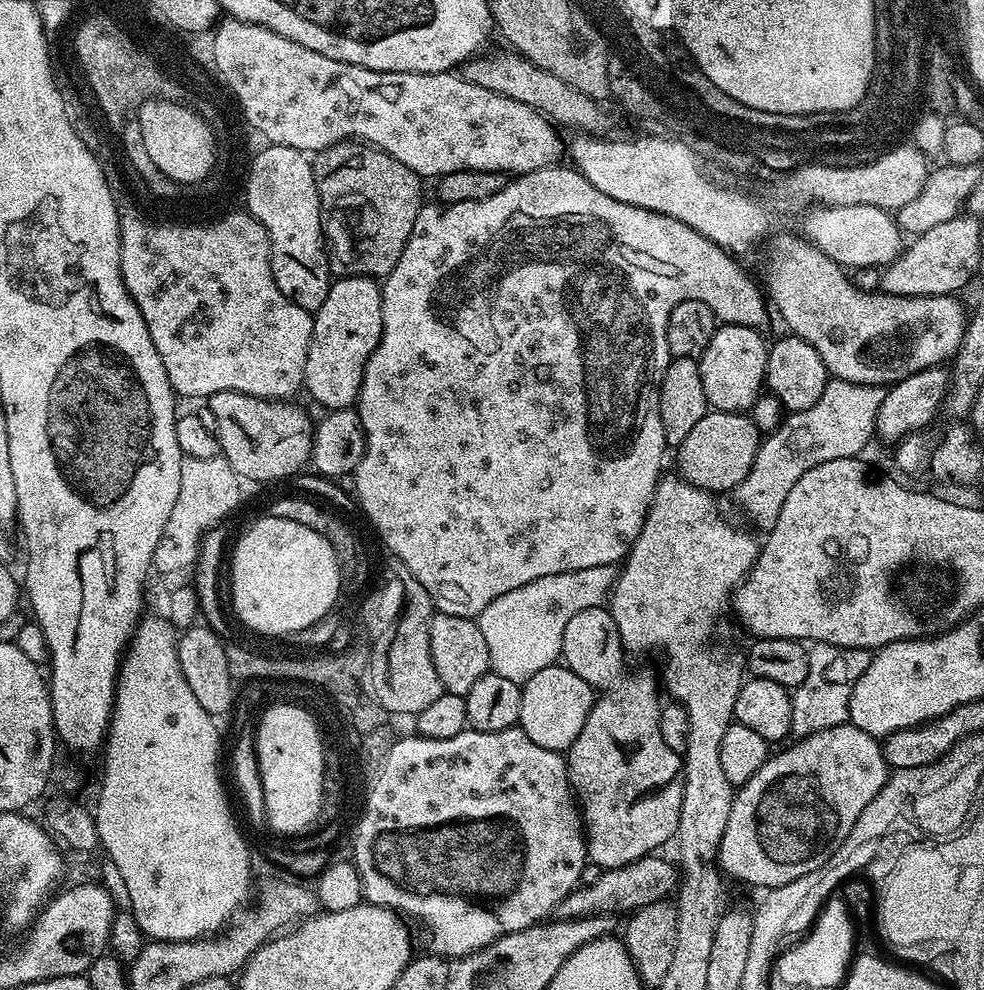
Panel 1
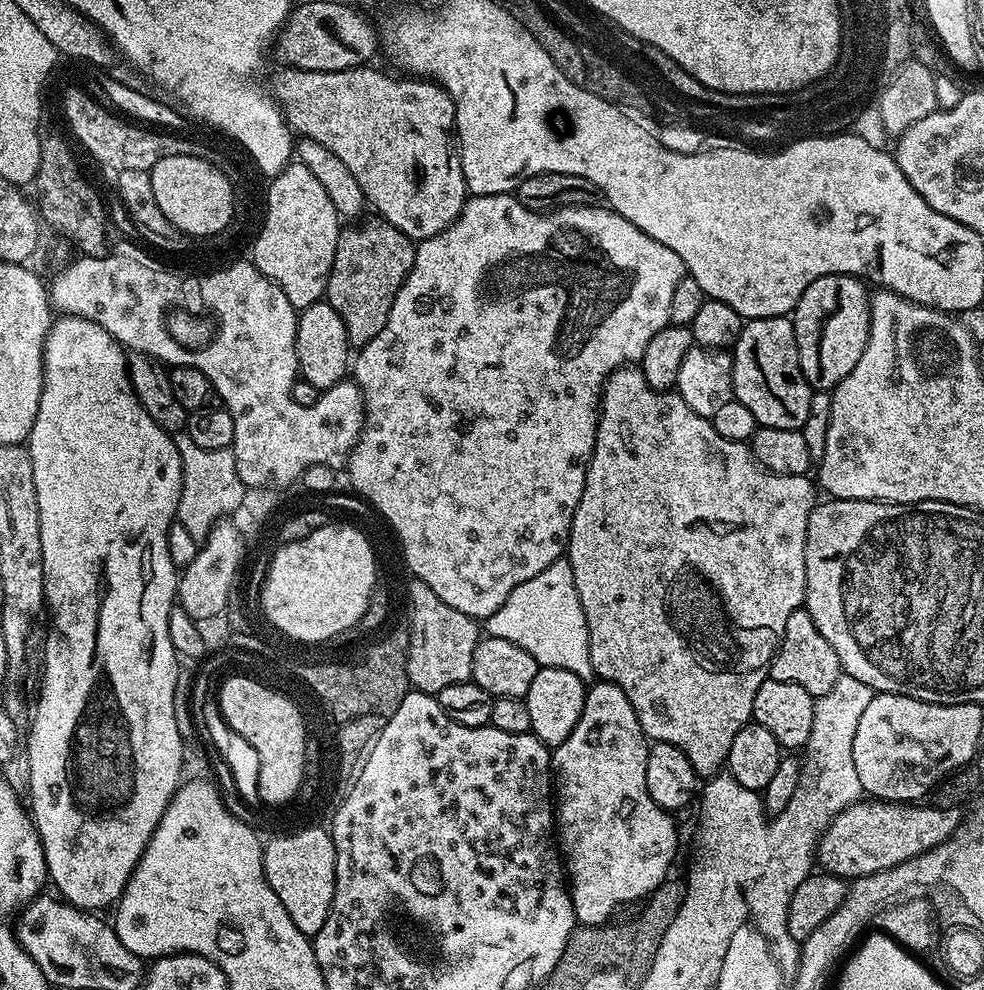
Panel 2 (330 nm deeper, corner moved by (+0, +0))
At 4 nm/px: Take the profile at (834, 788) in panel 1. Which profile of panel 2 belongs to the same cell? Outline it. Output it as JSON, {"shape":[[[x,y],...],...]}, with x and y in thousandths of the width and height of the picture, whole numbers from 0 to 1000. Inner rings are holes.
{"shape":[[[878,806],[856,818],[843,830],[841,837],[833,842],[831,854],[831,873],[845,885],[856,885],[859,890],[871,889],[873,885],[889,885],[892,881],[899,881],[917,871],[927,869],[946,857],[952,857],[966,848],[978,831],[976,816],[953,816],[939,810],[912,810],[909,808],[892,808]]]}

